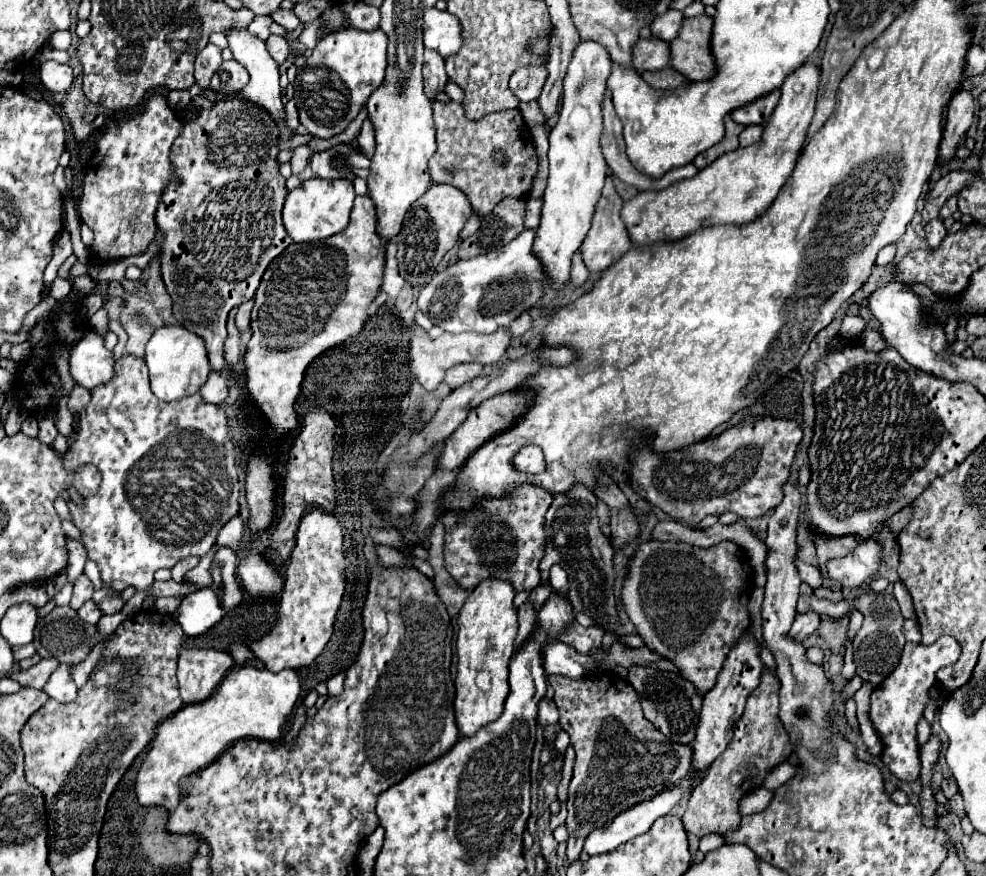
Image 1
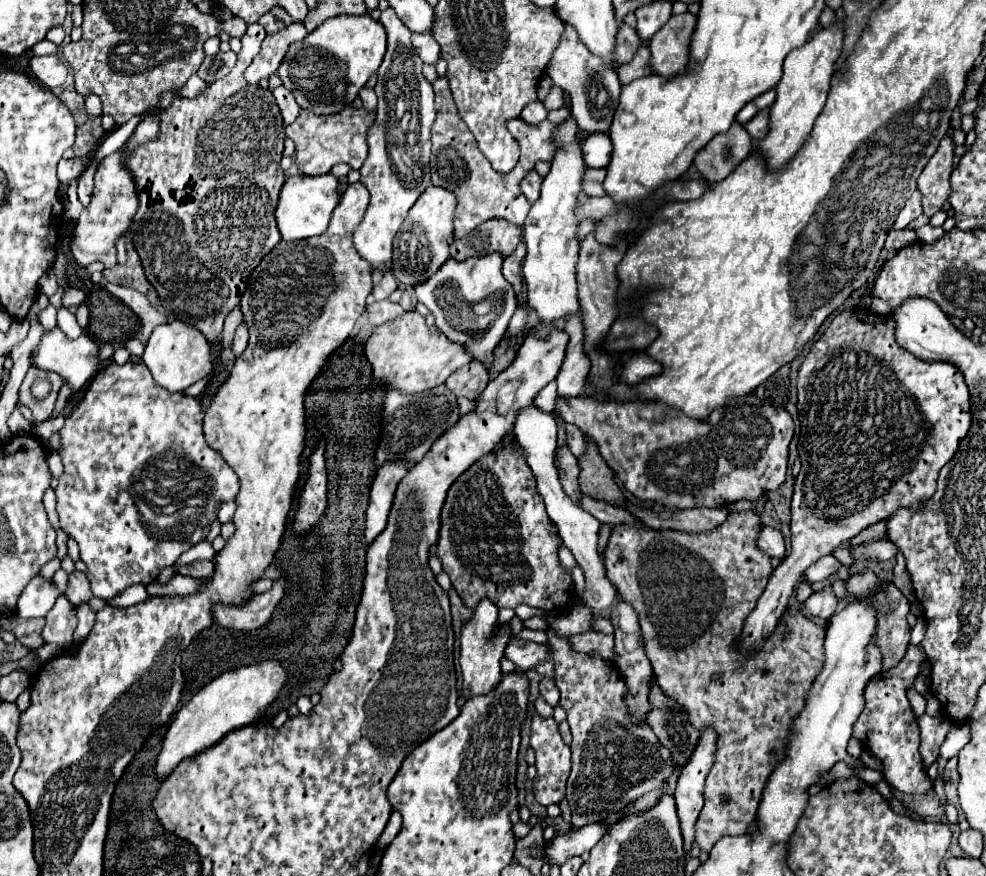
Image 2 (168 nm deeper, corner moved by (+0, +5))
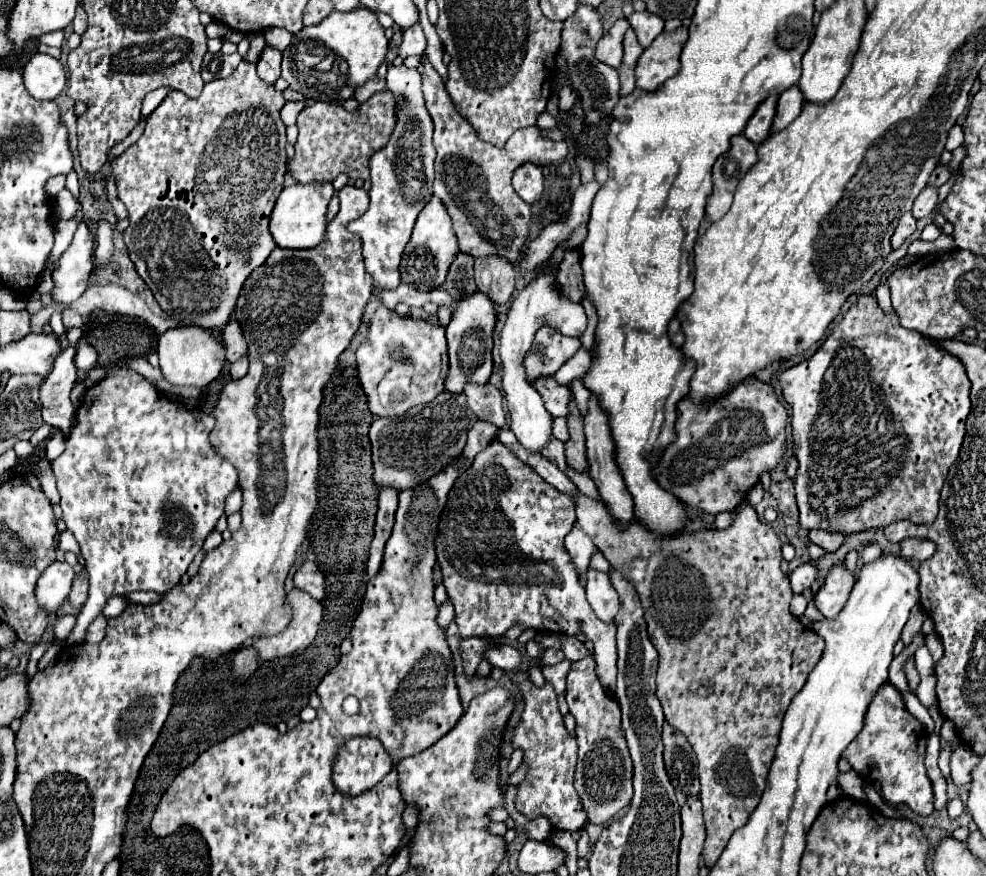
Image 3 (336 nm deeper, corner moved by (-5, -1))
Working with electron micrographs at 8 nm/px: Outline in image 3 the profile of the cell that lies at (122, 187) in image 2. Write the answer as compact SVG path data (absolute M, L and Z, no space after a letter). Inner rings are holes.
M81 222L71 246L59 258L53 270L53 302L59 306L73 304L87 288L89 276L93 272L93 250L95 238L87 224Z

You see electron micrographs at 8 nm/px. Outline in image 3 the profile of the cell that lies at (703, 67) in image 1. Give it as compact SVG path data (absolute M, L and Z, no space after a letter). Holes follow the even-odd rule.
M685 26L673 32L663 32L649 48L643 50L635 66L637 88L651 92L679 72L679 54L687 42L687 34Z

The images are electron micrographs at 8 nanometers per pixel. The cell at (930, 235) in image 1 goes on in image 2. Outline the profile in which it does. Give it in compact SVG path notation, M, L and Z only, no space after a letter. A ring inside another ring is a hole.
M950 126L946 136L942 138L938 150L928 160L924 172L918 178L918 190L922 192L922 208L928 218L932 218L938 210L942 210L944 202L950 196L950 174L954 166L954 128Z

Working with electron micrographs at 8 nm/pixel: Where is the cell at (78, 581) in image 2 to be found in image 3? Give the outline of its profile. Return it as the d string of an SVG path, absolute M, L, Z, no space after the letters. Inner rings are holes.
M81 570L75 580L73 580L73 586L71 586L71 594L69 594L69 602L75 610L81 610L81 606L85 604L85 598L87 598L87 590L89 590L89 582L87 582L87 574L85 570Z

